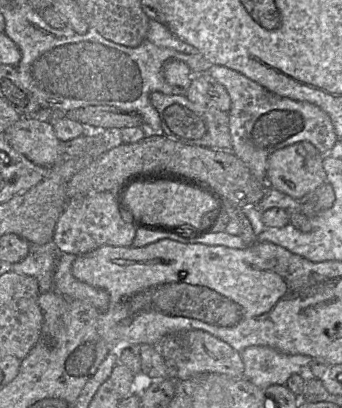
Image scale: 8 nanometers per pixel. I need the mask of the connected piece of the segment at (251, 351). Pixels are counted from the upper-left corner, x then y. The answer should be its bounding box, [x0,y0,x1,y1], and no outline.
[241,346,313,390]

